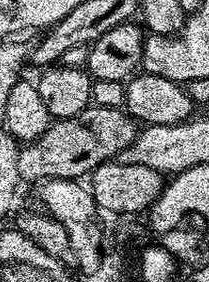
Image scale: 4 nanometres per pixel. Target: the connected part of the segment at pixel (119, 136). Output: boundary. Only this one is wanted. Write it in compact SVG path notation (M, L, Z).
M89 105L77 118L58 118L50 121L47 132L39 136L34 142L26 142L17 152L17 177L18 179L38 184L52 178L84 179L92 175L96 166L104 162L112 162L123 152L123 148L132 145L139 133L139 126L128 113L121 108L103 108L102 106Z

